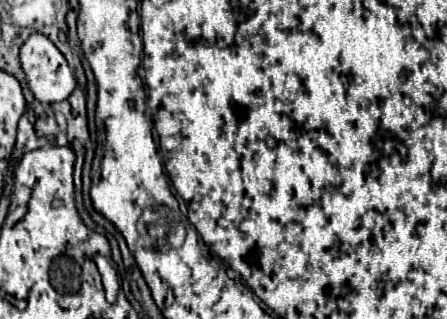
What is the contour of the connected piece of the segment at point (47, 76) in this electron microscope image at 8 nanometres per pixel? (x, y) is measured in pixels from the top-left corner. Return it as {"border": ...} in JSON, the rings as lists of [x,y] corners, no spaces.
{"border":[[[31,34],[25,44],[21,46],[21,66],[23,72],[27,76],[27,84],[29,90],[33,92],[33,96],[43,102],[43,104],[53,104],[53,102],[63,102],[75,88],[77,88],[77,80],[73,70],[69,68],[65,56],[59,52],[59,48],[43,34]]]}

